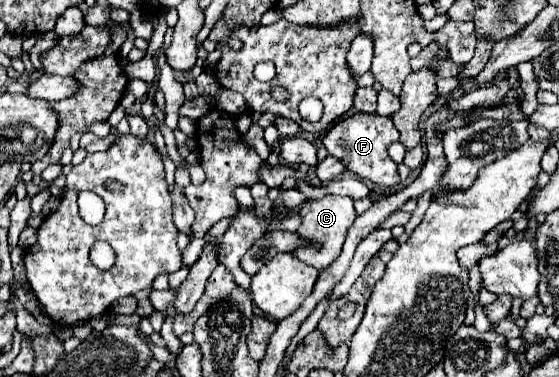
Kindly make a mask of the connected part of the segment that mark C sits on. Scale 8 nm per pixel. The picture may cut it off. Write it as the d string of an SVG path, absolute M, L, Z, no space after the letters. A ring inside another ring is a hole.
M326 194L322 198L314 198L314 200L306 200L300 210L298 210L300 218L302 218L302 224L300 228L296 230L296 234L306 240L308 244L306 246L298 246L292 254L314 266L316 270L324 270L328 264L332 264L338 256L340 256L340 250L342 250L342 244L346 240L346 234L348 234L348 228L354 224L354 220L358 218L354 206L352 206L352 198L350 196L336 196L336 194Z

